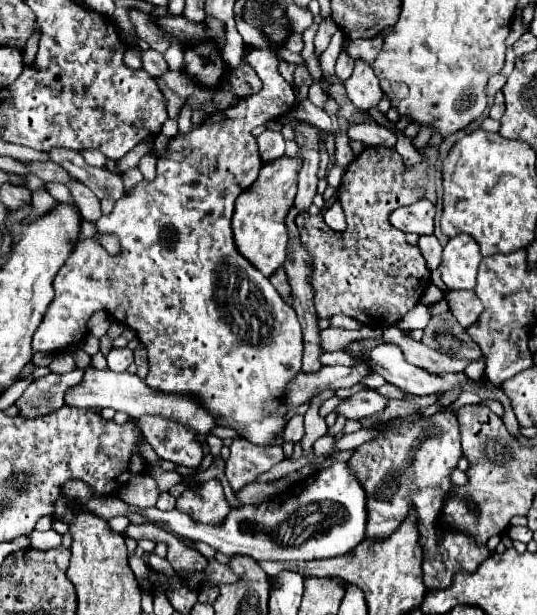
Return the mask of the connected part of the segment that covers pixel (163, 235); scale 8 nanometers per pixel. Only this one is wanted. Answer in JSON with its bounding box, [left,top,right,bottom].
[33,49,303,447]

